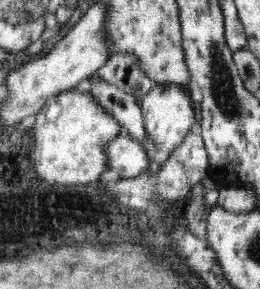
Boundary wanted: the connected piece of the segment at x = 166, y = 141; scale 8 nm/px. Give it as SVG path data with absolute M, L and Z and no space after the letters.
M154 83L147 95L139 101L142 111L143 125L147 134L147 141L143 143L149 165L145 171L146 177L152 177L161 169L161 165L167 161L171 152L185 141L191 125L195 123L195 113L193 112L193 100L191 99L192 89L178 87L174 83Z

